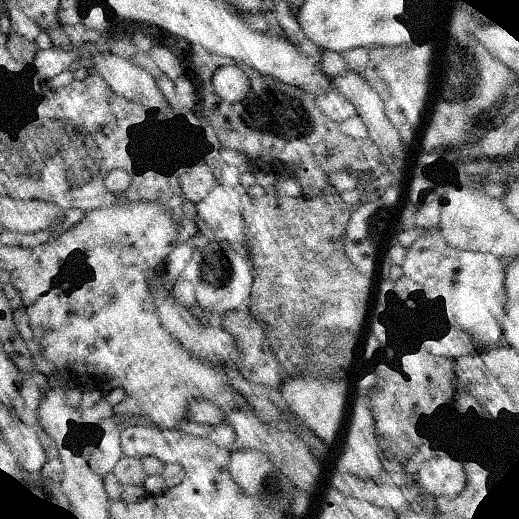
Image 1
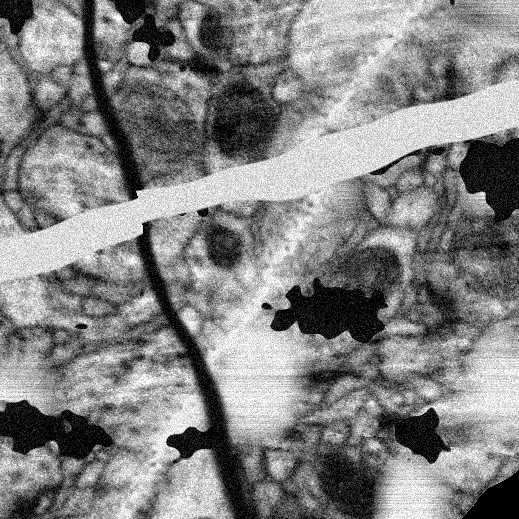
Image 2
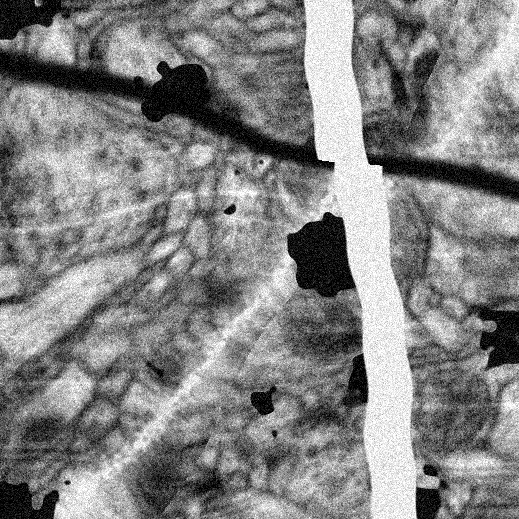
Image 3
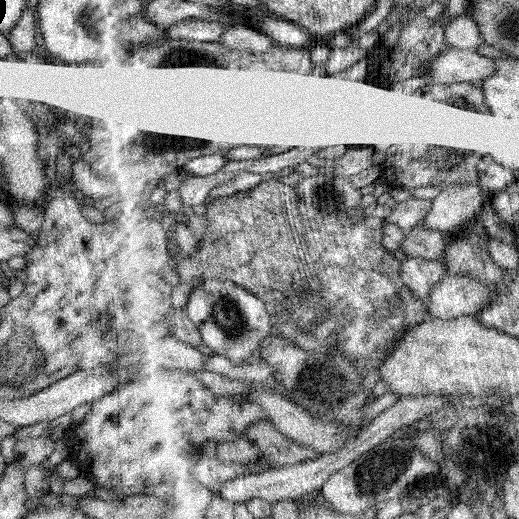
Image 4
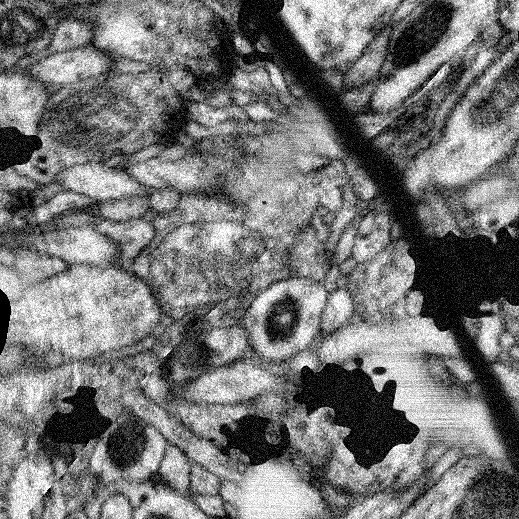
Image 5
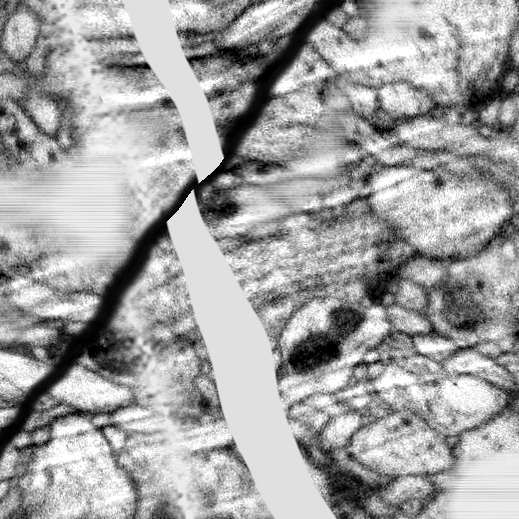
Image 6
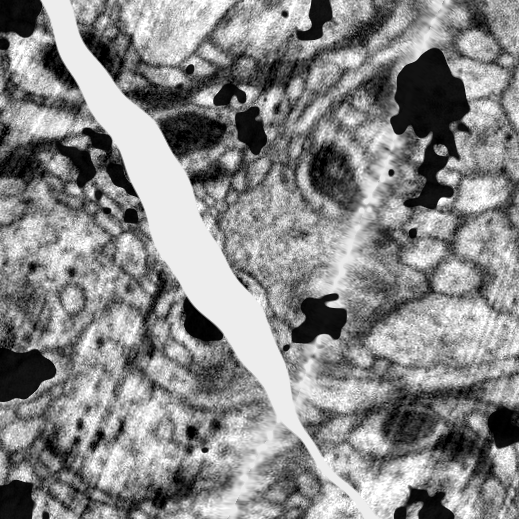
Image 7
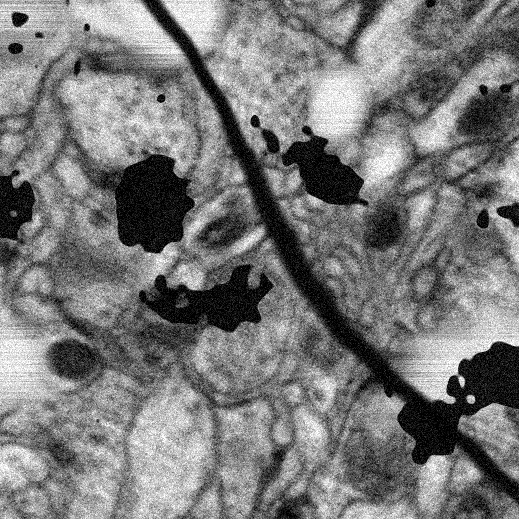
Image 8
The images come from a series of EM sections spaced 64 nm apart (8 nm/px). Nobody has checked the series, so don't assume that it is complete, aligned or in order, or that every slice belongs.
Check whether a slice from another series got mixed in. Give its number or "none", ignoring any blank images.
none

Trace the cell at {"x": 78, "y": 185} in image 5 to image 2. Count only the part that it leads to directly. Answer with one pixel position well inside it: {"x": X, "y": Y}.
{"x": 414, "y": 209}

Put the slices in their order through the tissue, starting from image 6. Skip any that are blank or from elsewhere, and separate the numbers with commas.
6, 1, 7, 4, 5, 8, 3, 2

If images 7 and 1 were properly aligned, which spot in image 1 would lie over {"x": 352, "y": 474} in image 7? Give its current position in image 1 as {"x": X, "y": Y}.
{"x": 206, "y": 492}

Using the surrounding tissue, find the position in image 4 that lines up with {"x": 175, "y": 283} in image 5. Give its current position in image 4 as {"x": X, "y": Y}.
{"x": 381, "y": 331}

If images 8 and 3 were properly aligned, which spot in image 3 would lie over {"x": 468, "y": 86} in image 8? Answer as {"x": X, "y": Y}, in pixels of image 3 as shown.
{"x": 21, "y": 408}

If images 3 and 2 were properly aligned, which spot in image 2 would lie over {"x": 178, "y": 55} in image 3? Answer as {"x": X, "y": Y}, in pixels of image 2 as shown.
{"x": 93, "y": 141}

